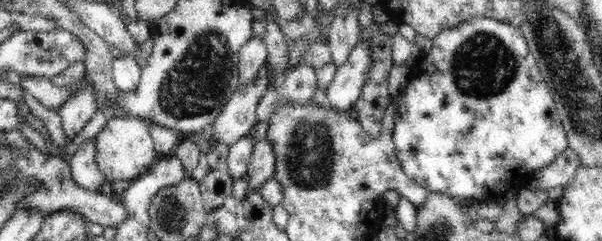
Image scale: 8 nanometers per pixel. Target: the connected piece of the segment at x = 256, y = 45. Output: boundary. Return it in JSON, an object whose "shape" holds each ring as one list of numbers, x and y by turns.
{"shape":[[260,37,246,41,239,52,239,85,246,87,256,79,260,67,267,63,267,46]]}

